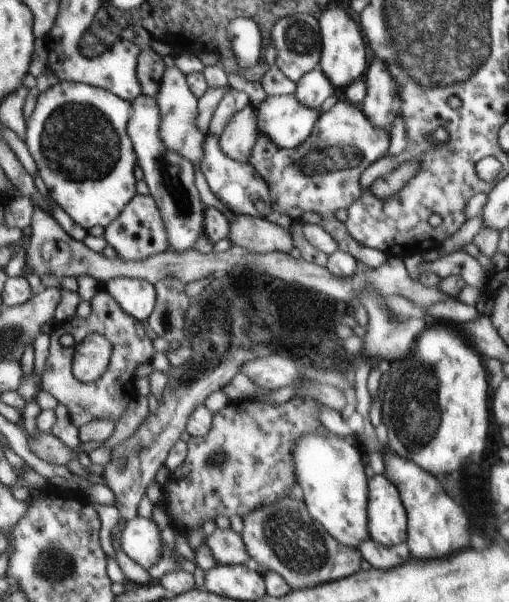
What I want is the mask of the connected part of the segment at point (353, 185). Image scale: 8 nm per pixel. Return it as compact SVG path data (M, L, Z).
M348 100L338 101L321 115L311 137L298 147L281 148L260 132L248 163L264 176L271 187L275 211L288 215L293 221L306 213L320 214L322 221L319 224L336 239L338 250L351 253L357 263L375 268L382 265L388 257L380 250L360 245L337 216L337 211L348 210L359 199L362 193L359 175L371 163L386 155L389 131L390 125L373 126L356 104Z

